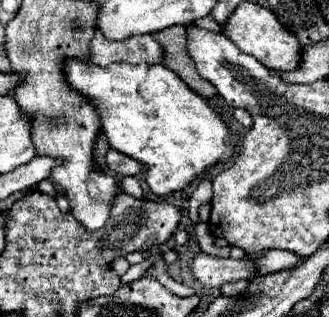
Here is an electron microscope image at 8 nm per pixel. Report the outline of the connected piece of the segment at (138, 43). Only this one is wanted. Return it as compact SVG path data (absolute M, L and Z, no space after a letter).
M95 31L91 47L91 63L107 67L111 63L163 63L163 47L151 35L135 35L125 41L107 41L99 31Z

